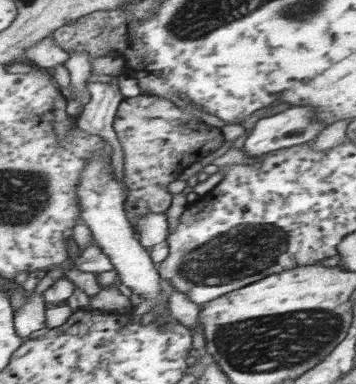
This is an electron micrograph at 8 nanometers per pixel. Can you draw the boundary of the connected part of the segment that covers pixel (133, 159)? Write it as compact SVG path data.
M145 94L123 101L116 120L116 130L125 152L125 179L129 186L126 209L140 238L142 216L150 212L167 212L173 206L174 196L167 186L179 180L181 173L194 161L219 150L225 144L225 134L221 129L205 124L201 118L187 114L175 102Z

